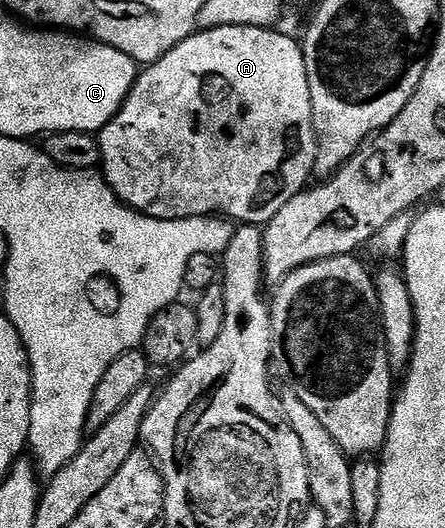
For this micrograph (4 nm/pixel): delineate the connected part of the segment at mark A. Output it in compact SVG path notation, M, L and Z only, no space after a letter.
M214 27L208 31L196 30L195 34L181 41L169 53L165 53L165 57L144 66L138 72L133 89L121 109L98 131L97 138L103 178L115 191L115 196L134 211L154 219L188 219L218 213L239 225L266 225L275 216L277 209L285 205L285 201L289 201L298 191L308 186L315 169L313 109L300 40L282 35L279 29L265 27Z

